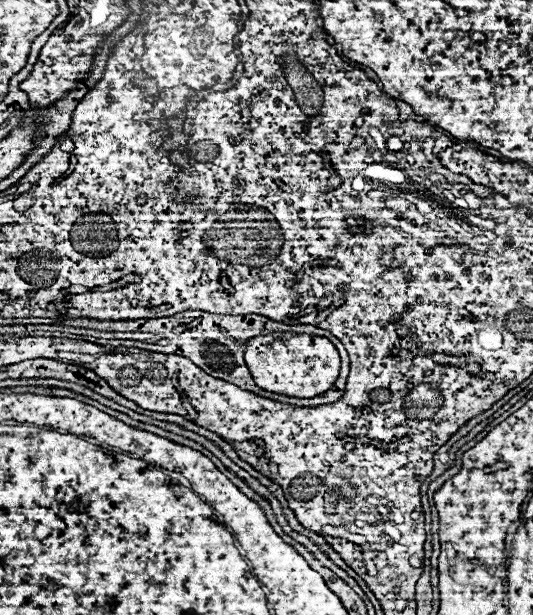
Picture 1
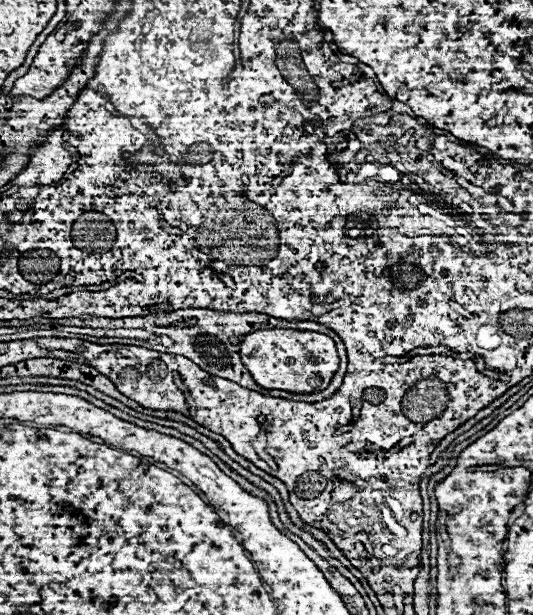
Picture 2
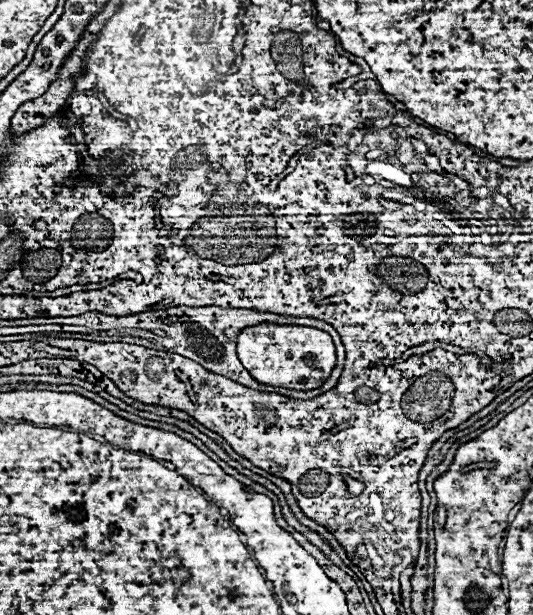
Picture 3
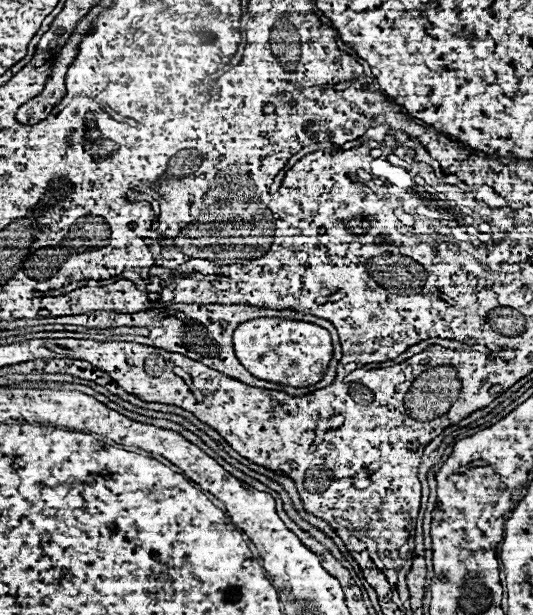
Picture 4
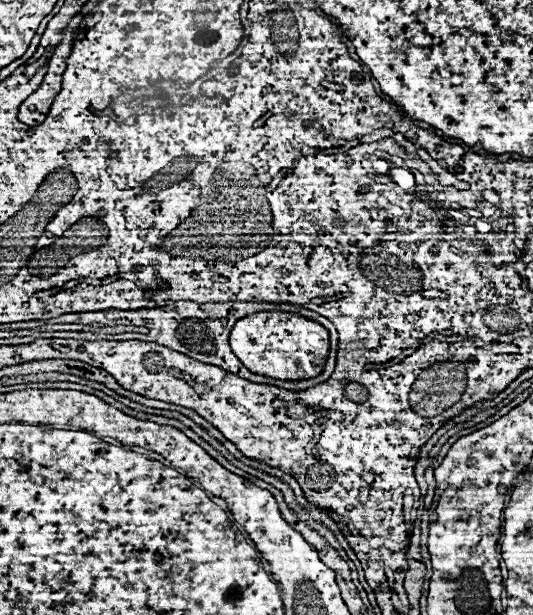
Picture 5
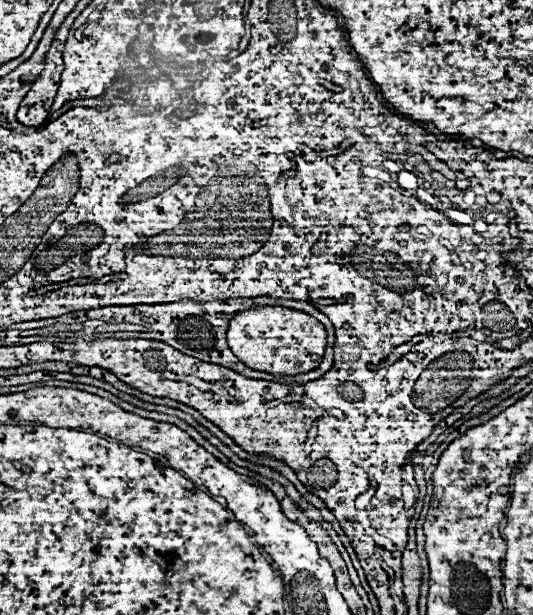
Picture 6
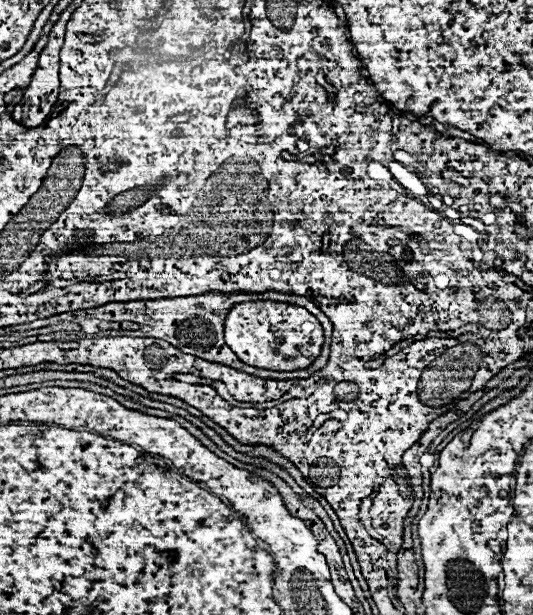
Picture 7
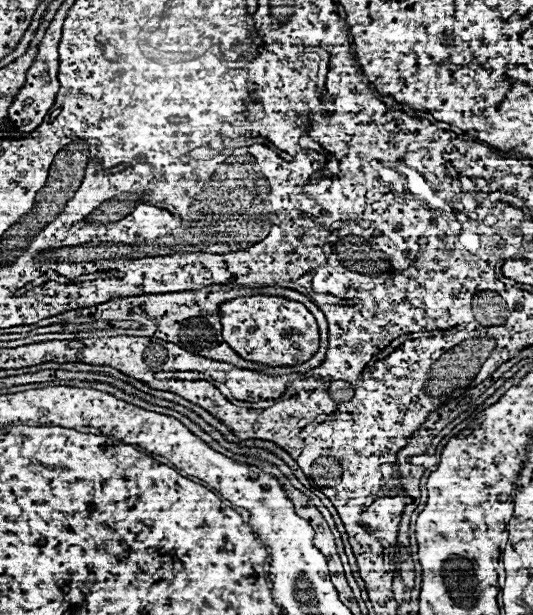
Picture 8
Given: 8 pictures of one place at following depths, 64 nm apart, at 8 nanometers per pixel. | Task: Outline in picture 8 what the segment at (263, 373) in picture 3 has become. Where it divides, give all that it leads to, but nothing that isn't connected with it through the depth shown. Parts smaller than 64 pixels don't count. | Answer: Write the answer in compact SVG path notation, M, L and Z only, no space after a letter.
M246 296L220 306L220 312L226 344L248 362L266 366L298 366L310 360L320 346L316 318L300 302L278 296Z

